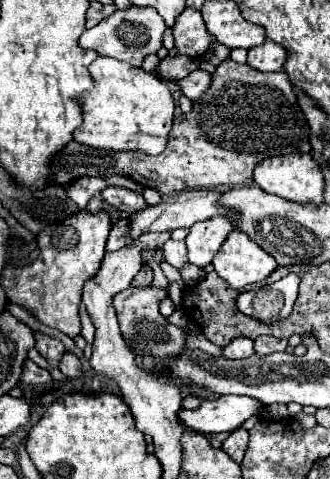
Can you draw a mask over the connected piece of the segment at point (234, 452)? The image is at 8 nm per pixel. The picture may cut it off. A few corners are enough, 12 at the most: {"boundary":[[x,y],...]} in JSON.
{"boundary":[[235,429],[225,441],[223,451],[241,463],[247,447],[247,431]]}

